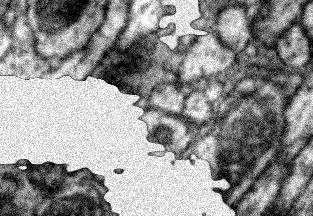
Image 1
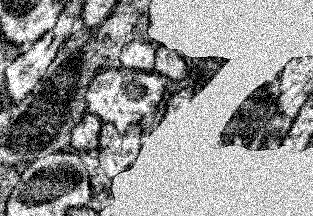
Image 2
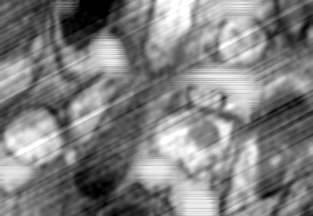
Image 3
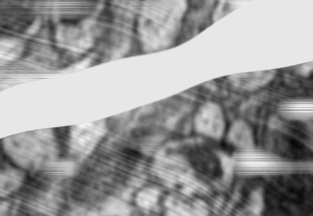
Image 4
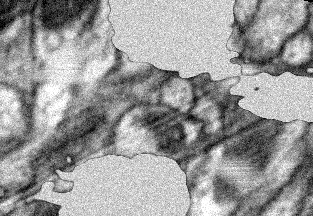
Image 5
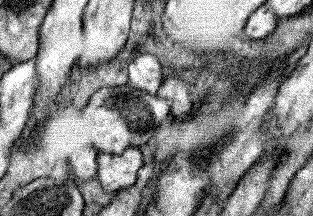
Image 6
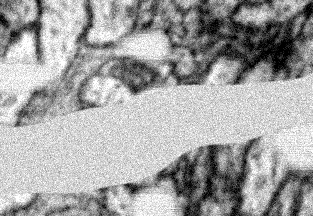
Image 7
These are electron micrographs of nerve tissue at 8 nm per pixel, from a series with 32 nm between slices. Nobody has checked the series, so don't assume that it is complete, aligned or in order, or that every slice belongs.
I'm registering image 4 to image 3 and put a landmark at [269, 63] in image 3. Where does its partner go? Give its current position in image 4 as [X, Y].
[275, 92]

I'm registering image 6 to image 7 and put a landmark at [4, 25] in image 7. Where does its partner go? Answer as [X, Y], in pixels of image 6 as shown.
[2, 60]

